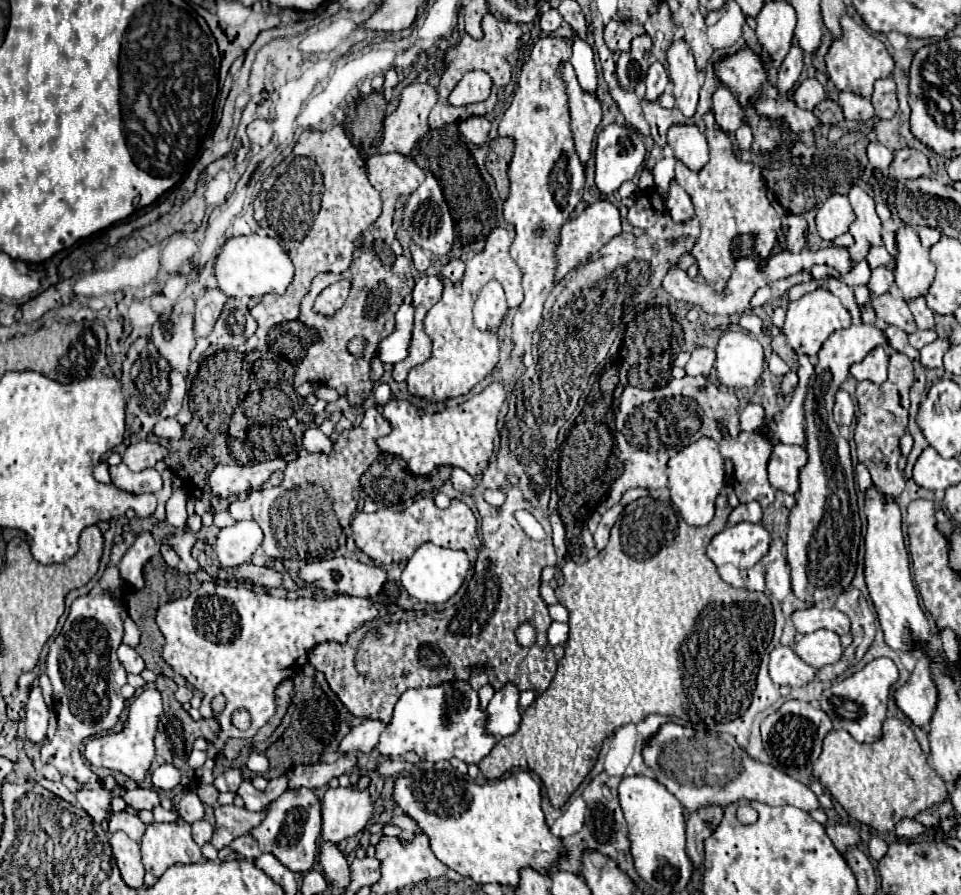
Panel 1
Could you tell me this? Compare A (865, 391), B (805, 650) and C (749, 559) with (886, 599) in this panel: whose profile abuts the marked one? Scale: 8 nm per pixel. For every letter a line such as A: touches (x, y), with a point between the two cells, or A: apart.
A: touches (881, 492)
B: apart
C: apart

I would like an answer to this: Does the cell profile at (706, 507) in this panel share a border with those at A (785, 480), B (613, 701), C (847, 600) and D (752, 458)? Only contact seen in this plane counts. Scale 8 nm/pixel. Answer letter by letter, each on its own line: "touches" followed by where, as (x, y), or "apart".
A: apart
B: touches (685, 520)
C: apart
D: touches (720, 452)

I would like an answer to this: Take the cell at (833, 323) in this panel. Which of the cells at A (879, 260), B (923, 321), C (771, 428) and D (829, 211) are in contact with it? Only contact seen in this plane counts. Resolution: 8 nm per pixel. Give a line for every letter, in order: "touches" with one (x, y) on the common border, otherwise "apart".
A: apart
B: apart
C: touches (801, 353)
D: apart

